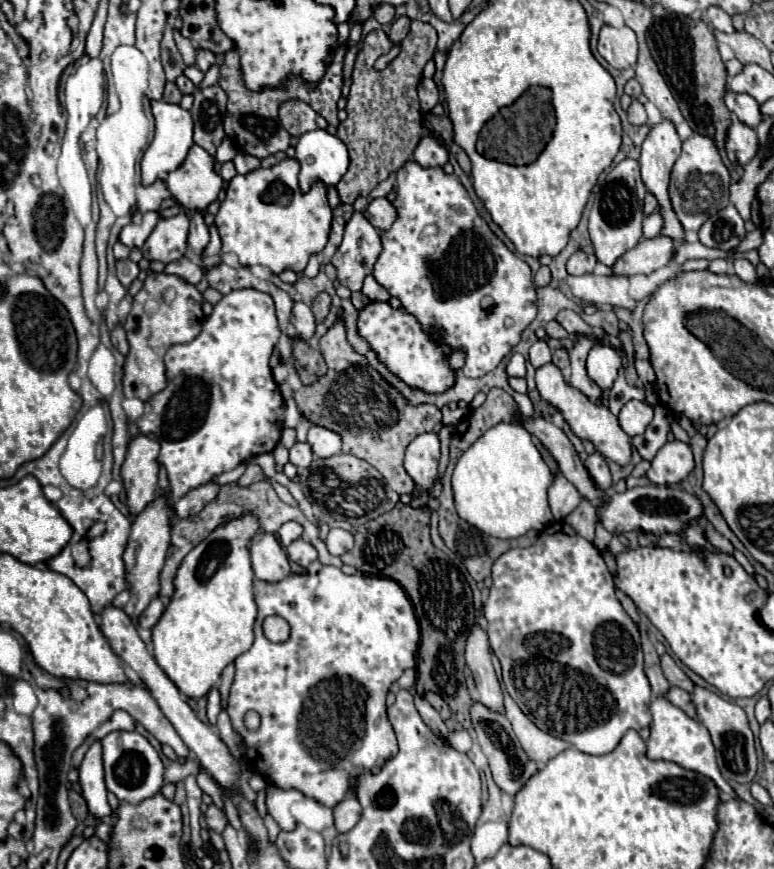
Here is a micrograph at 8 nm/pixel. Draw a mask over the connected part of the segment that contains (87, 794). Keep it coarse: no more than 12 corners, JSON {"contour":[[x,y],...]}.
{"contour":[[95,740],[79,768],[89,814],[111,814],[103,782],[101,742]]}

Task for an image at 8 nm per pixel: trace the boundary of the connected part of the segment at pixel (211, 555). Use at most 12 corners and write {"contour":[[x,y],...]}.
{"contour":[[257,514],[181,560],[153,656],[189,698],[253,644]]}

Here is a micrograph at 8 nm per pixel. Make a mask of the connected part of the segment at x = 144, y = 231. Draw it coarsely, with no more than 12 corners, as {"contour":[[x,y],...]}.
{"contour":[[143,212],[121,230],[121,242],[141,248],[157,222],[159,212]]}

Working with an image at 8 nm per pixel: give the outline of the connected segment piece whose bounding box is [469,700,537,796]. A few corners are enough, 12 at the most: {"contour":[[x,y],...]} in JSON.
{"contour":[[471,704],[493,780],[509,796],[537,772],[505,714]]}

